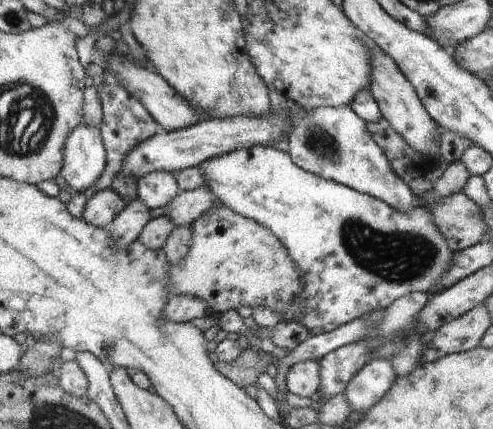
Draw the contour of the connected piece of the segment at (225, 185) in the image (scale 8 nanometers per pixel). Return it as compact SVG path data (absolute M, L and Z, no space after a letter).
M271 146L241 147L232 153L210 158L202 164L202 172L215 198L232 211L270 229L300 265L300 271L304 271L307 281L304 282L304 293L300 295L304 311L297 322L307 329L310 336L332 331L366 314L378 314L412 291L430 295L432 287L438 285L451 267L454 252L423 203L415 202L412 213L398 211L375 196L304 171L288 152Z

